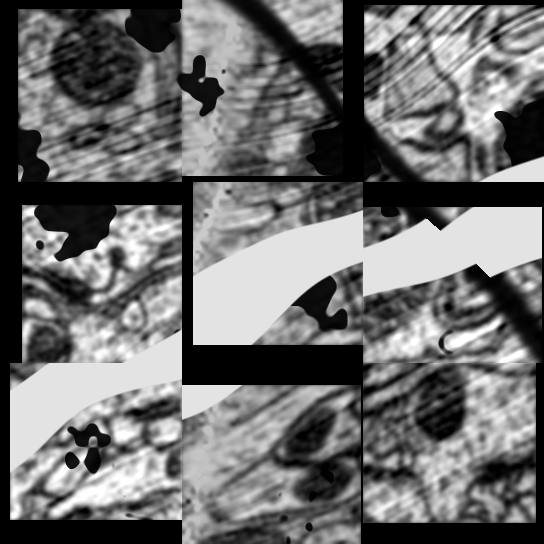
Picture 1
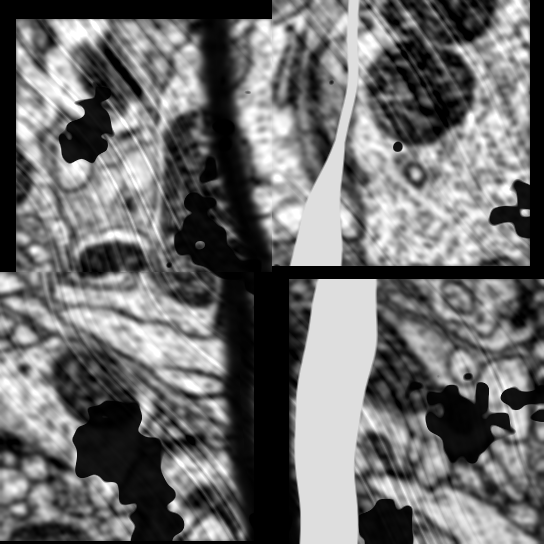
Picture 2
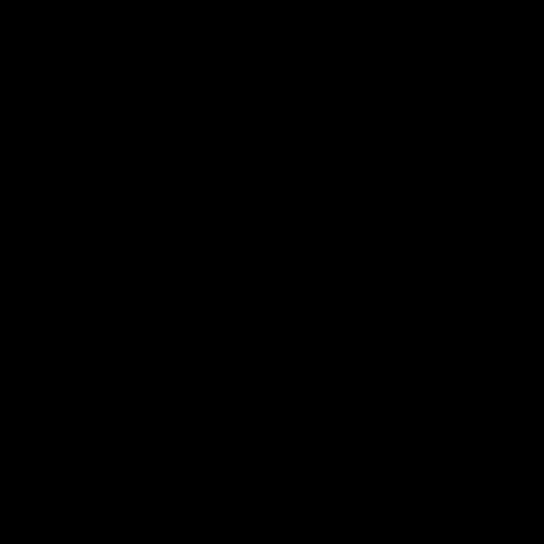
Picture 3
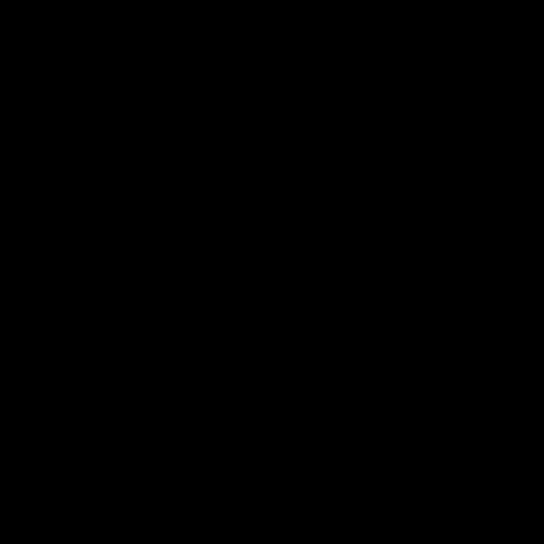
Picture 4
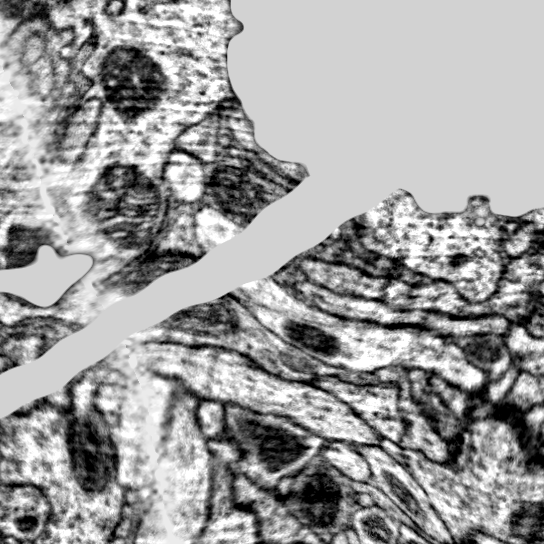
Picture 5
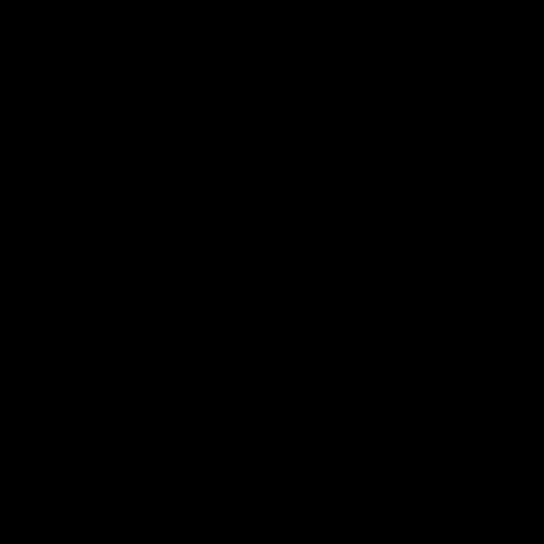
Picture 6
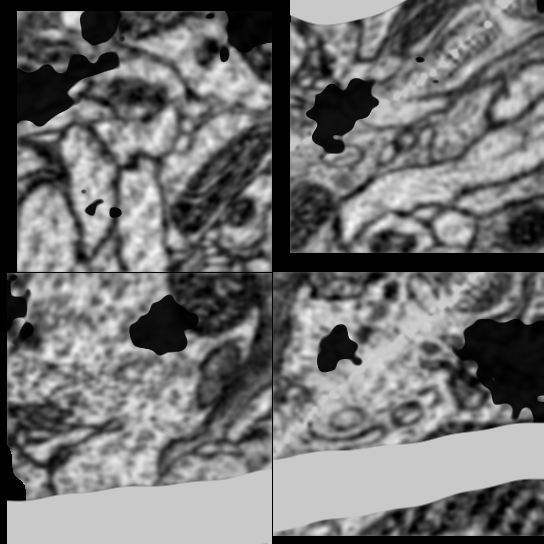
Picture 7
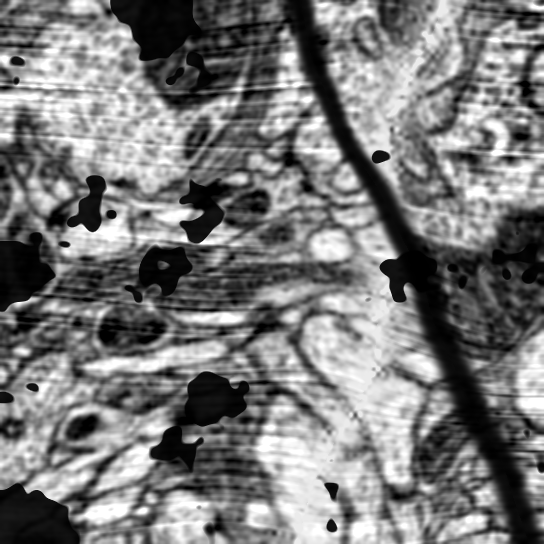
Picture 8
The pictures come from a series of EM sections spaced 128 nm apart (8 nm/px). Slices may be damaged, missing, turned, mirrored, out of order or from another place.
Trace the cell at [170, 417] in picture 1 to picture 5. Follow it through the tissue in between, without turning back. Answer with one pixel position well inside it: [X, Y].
[501, 494]

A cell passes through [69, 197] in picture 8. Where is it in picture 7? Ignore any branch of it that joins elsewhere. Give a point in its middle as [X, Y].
[36, 435]

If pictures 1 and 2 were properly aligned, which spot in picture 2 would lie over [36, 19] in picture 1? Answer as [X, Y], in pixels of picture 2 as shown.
[499, 47]

